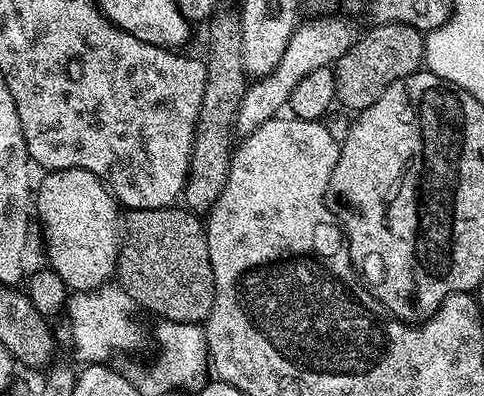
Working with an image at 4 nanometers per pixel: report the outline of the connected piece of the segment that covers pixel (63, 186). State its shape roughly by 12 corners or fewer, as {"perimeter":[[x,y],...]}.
{"perimeter":[[81,169],[39,178],[47,264],[69,290],[116,272],[122,209]]}

